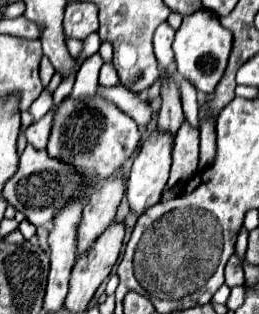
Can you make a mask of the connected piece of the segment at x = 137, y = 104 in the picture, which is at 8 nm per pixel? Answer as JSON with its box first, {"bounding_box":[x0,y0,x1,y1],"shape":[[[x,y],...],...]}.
{"bounding_box":[99,86,151,130],"shape":[[[99,86],[99,94],[107,100],[111,100],[119,110],[123,110],[127,116],[131,116],[141,130],[145,130],[145,124],[151,120],[151,104],[147,104],[145,94],[133,94],[125,86],[115,88],[103,88]]]}

